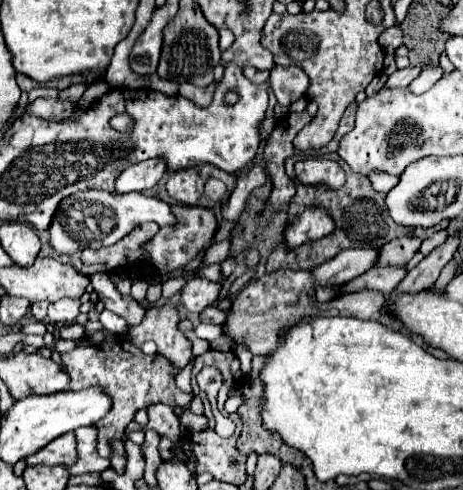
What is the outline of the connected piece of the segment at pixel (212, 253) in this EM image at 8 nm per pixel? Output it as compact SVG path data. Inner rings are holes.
M231 238L224 240L221 243L212 244L204 255L202 267L223 262L227 258L230 243Z

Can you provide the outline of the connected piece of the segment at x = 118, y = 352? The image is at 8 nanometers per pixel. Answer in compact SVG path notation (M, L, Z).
M105 335L99 345L83 345L75 347L69 353L61 355L67 365L69 385L65 391L81 391L89 387L101 387L111 397L111 411L95 423L97 427L97 453L105 459L111 457L109 439L121 439L127 425L133 421L139 409L145 409L153 403L167 405L187 405L191 395L179 391L175 387L175 379L171 379L171 363L163 359L163 355L143 355L137 345L129 339L121 339L115 335Z

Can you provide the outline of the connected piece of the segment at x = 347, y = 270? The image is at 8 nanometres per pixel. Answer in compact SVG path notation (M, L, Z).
M347 249L341 251L331 263L323 263L313 271L315 285L343 285L365 271L373 269L379 259L377 249Z

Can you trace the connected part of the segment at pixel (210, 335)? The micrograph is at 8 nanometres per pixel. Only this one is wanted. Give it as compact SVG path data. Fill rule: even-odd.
M199 323L195 327L195 335L199 339L205 339L205 341L213 341L217 337L223 335L223 325L207 325L207 323Z

